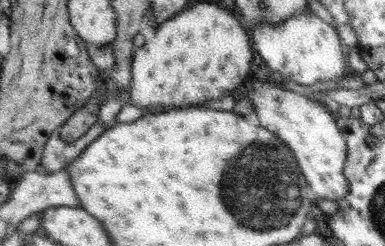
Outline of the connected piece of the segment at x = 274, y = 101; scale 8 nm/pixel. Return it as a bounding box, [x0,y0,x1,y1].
[247,80,350,203]

